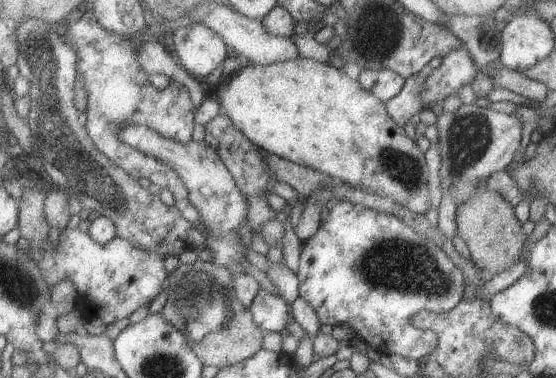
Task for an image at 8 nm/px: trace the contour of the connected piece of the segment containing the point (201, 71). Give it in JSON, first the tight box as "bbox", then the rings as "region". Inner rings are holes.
{"bbox":[172,22,228,80],"region":[[[194,22],[178,27],[172,35],[181,64],[201,80],[228,58],[227,42],[207,24]]]}

